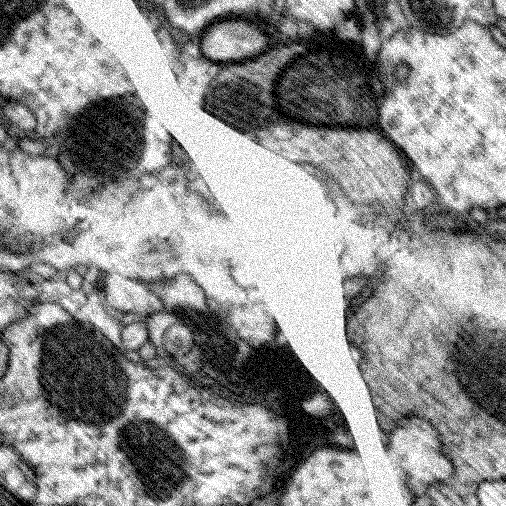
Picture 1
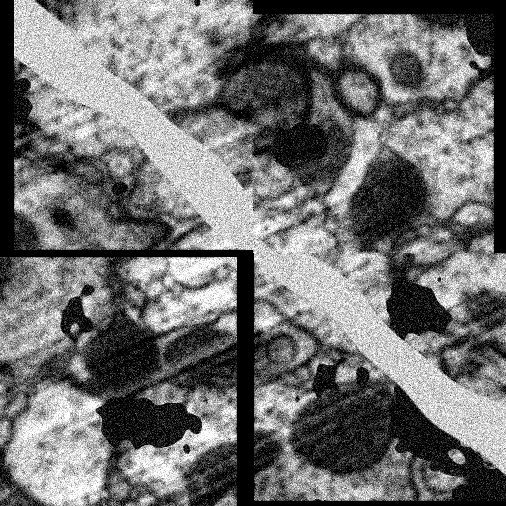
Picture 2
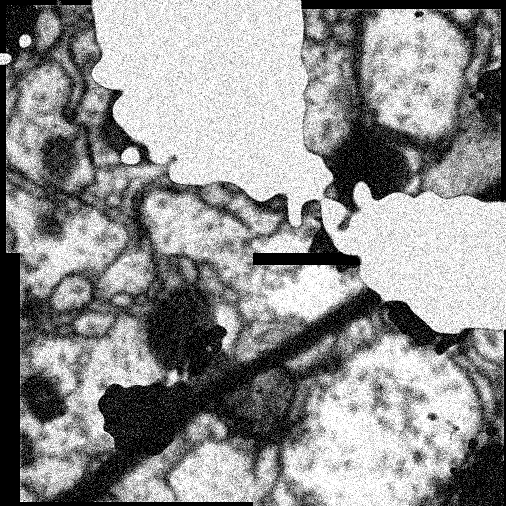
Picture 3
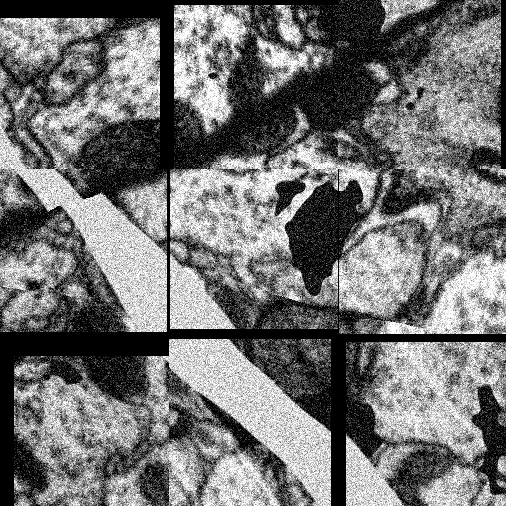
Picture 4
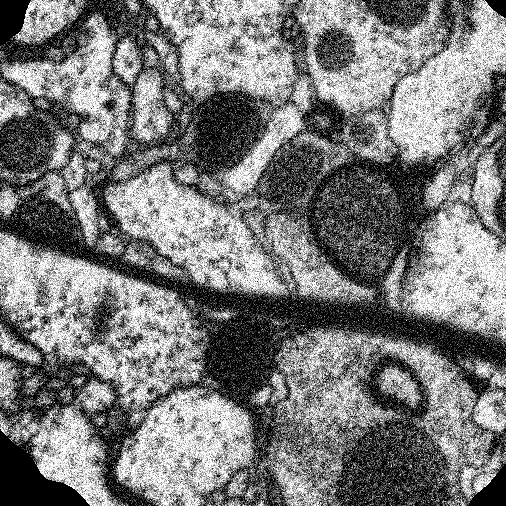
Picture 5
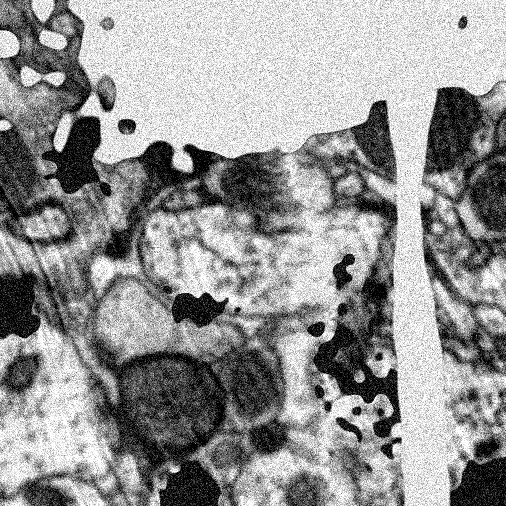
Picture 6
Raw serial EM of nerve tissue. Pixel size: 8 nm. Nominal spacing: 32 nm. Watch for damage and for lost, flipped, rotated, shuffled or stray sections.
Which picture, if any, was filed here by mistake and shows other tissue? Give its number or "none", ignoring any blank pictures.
none

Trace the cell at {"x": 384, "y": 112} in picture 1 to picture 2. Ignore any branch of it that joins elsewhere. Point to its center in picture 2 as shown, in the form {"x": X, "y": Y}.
{"x": 139, "y": 40}

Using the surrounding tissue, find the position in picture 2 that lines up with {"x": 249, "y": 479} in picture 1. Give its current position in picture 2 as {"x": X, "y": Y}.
{"x": 140, "y": 458}

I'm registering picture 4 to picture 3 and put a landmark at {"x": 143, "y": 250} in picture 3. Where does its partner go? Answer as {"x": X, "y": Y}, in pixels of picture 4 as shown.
{"x": 94, "y": 271}

